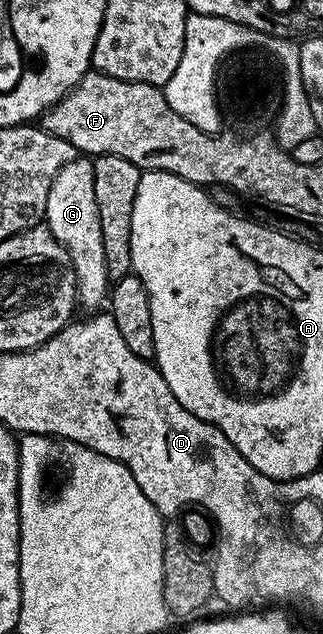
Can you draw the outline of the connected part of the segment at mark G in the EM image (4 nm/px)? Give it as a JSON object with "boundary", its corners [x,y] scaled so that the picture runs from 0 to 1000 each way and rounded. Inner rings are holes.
{"boundary":[[[238,249],[204,256],[192,262],[192,268],[180,268],[180,274],[155,293],[155,306],[142,312],[142,331],[130,347],[161,364],[180,383],[217,401],[235,434],[235,470],[245,484],[251,487],[285,486],[272,489],[307,487],[319,481],[310,478],[319,473],[325,478],[337,472],[341,443],[328,426],[328,401],[316,394],[316,356],[303,344],[303,319],[291,312],[291,262],[282,251]]]}

